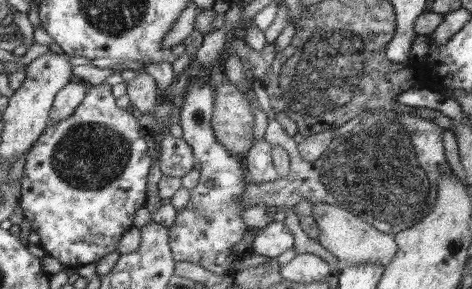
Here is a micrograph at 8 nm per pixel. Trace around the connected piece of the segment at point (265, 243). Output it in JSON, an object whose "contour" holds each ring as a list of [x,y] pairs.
{"contour":[[[273,221],[256,233],[252,246],[254,254],[276,259],[294,247],[294,236],[282,221]]]}

